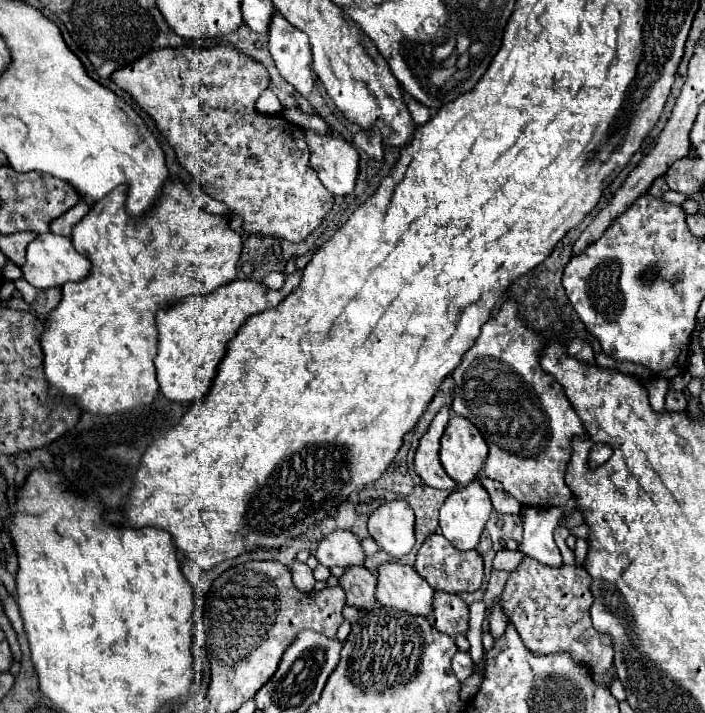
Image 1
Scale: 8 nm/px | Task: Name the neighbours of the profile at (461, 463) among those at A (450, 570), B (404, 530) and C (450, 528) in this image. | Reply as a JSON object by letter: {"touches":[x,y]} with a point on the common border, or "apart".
{"A":"apart","B":"apart","C":{"touches":[468,483]}}

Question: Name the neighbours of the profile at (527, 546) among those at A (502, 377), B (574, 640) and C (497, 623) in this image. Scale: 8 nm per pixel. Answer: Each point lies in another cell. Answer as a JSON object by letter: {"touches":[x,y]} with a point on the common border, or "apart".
{"A":{"touches":[556,506]},"B":{"touches":[543,563]},"C":"apart"}

